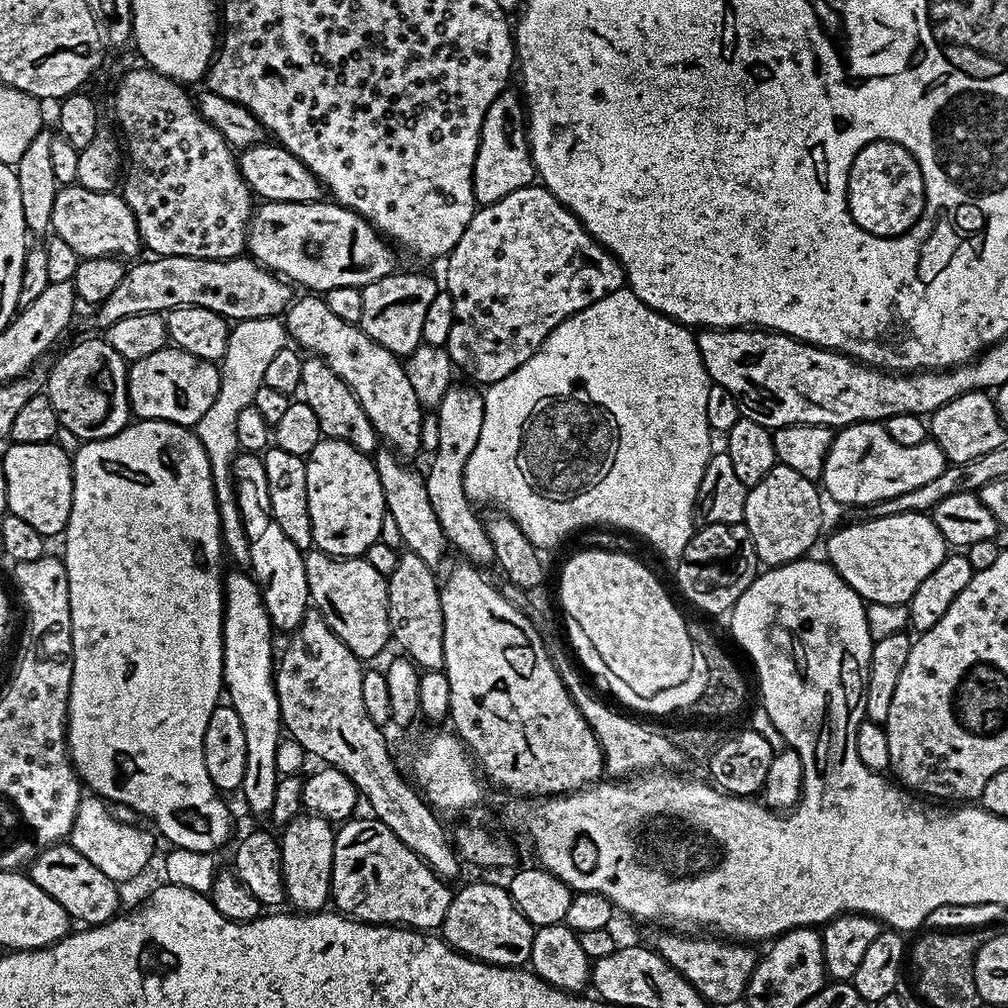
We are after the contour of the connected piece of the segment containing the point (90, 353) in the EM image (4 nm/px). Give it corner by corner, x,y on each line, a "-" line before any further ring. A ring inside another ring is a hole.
107,339
80,340
73,348
68,348
46,372
46,395
60,419
60,427
66,433
77,436
77,441
105,440
118,434
130,423
128,406
128,364
120,357
118,350
108,344

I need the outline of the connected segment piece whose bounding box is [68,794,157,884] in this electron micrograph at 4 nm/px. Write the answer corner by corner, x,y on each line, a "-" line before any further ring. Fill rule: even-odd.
95,794
81,797
68,842
102,874
117,884
123,884
134,879
147,866
154,854
157,837
153,831
146,832
134,824
117,819
108,808
109,805

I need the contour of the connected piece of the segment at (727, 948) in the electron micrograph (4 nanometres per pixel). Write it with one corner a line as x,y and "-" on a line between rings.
668,934
672,936
664,936
660,941
654,944
657,952
662,958
666,958
666,962
670,962
670,966
674,966
679,972
691,982
704,995
705,1001
709,1005
712,1004
732,1004
736,999
743,997
748,990
748,980
752,977
752,971
756,968
758,959
757,953
752,953
751,947
745,946
740,942
721,942
716,940
692,940
688,934

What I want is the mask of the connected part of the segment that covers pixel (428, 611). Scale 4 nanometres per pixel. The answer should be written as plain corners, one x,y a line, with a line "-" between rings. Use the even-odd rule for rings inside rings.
405,551
400,557
394,574
386,579
388,582
388,617
390,618
391,639
399,651
407,656
421,670
440,670
444,666
444,619
440,601
441,585
436,584
437,573
422,558

